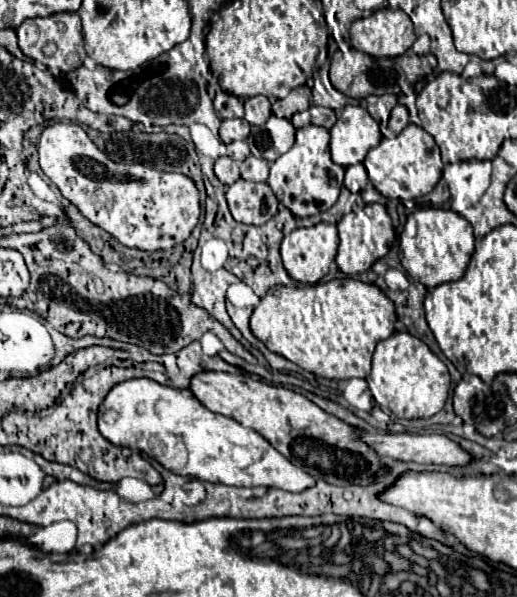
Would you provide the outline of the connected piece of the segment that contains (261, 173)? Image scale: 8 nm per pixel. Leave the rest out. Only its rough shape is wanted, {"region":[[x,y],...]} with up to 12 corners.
{"region":[[249,155],[241,163],[241,177],[255,183],[269,177],[270,163]]}

